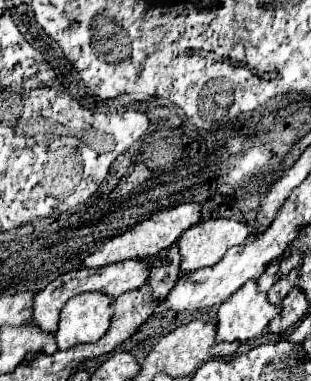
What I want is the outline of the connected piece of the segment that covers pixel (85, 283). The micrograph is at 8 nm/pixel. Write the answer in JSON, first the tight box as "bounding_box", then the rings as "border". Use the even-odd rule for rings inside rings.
{"bounding_box":[34,259,150,333],"border":[[[130,259],[130,261],[120,261],[120,263],[98,267],[98,269],[76,269],[76,271],[64,273],[58,279],[54,279],[50,285],[46,285],[46,289],[34,297],[34,323],[42,325],[42,329],[48,333],[56,333],[60,311],[68,299],[72,299],[80,293],[86,293],[86,291],[102,291],[108,297],[118,297],[126,291],[140,289],[148,279],[150,279],[150,261],[148,259]]]}

